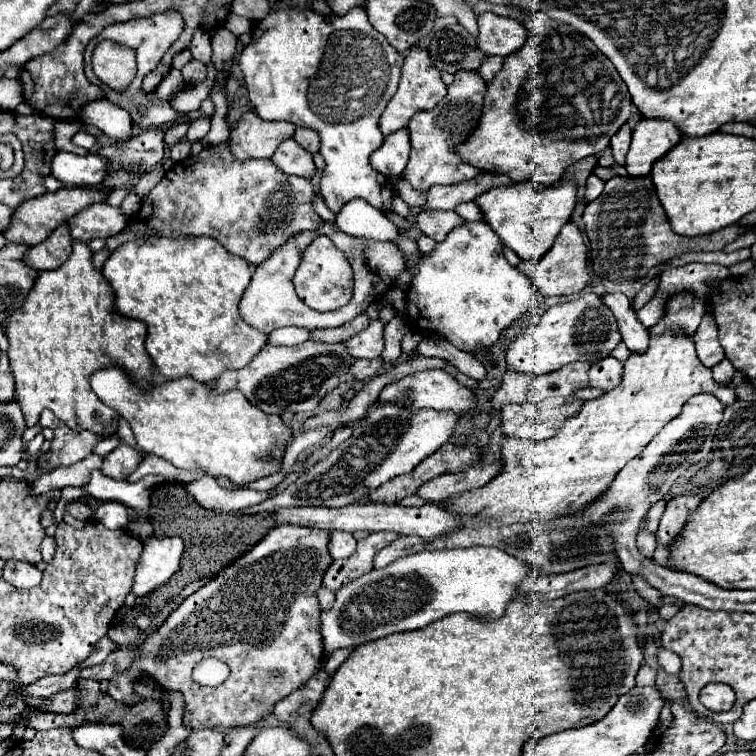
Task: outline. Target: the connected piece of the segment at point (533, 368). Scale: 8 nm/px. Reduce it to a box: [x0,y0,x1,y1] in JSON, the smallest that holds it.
[507,294,621,376]

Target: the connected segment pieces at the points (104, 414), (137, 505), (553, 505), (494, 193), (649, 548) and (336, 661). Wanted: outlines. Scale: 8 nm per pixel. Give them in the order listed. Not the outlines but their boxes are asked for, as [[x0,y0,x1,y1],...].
[[7,240,153,434],[85,470,166,522],[375,330,737,574],[475,176,577,262],[637,520,655,558],[325,650,351,678]]

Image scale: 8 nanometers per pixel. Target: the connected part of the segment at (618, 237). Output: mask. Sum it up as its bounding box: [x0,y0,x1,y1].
[583,176,745,298]

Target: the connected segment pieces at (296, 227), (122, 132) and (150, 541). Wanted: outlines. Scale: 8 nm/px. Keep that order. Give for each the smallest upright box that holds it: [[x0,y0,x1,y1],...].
[[105,144,323,266],[81,98,133,144],[133,536,183,596]]

